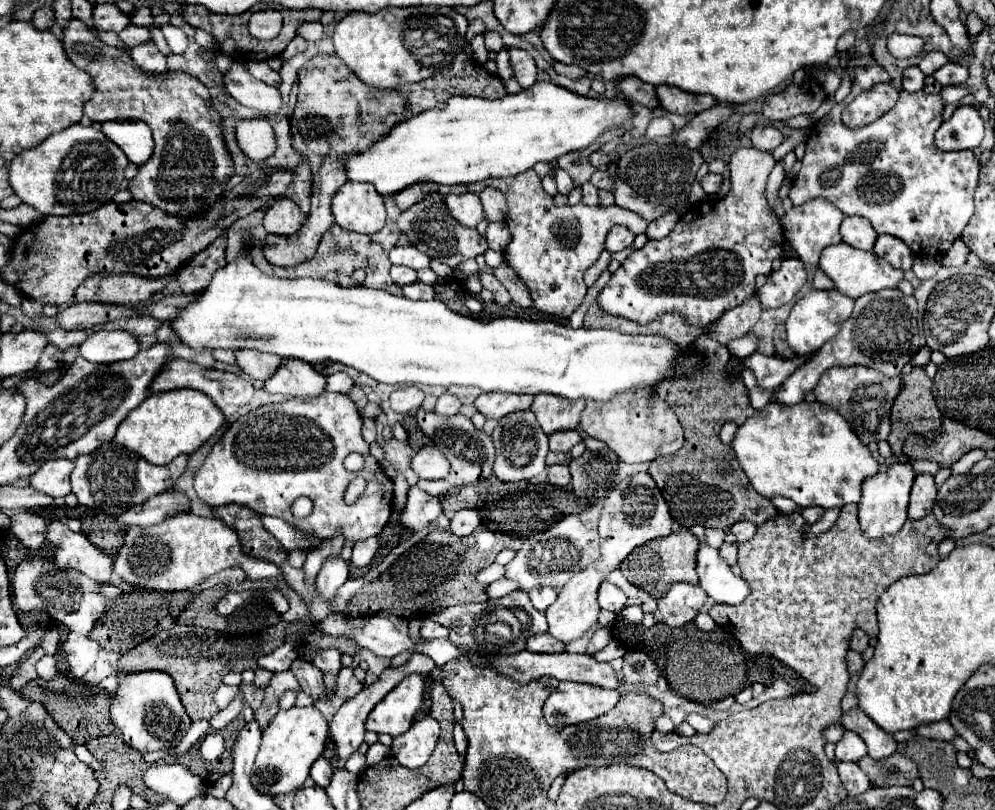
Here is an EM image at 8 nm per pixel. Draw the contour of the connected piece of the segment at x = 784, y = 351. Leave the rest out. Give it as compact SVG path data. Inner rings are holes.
M779 326L779 328L775 330L775 352L777 352L777 356L781 356L781 358L793 358L793 356L795 356L795 352L791 350L791 346L789 346L787 340L785 340L785 330L783 330L783 326Z

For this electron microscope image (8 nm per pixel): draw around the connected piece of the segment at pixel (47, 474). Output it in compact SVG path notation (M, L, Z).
M49 460L29 478L29 484L53 498L67 496L71 494L69 476L73 472L73 466L75 464L69 460Z

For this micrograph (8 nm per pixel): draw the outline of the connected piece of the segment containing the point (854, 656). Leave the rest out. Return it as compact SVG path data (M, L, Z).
M849 650L849 652L847 652L847 668L849 668L851 674L861 672L861 670L863 670L863 658L861 658L861 654Z

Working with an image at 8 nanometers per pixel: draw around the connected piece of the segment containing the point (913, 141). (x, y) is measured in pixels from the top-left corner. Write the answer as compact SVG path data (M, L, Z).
M901 92L899 106L889 110L873 124L849 130L841 122L841 110L845 102L831 108L809 134L801 170L793 180L789 198L795 206L813 200L827 198L847 216L863 216L879 234L891 234L903 240L917 256L943 256L953 242L961 236L969 218L973 216L973 192L977 186L977 158L971 150L963 152L937 152L933 150L933 132L943 124L943 100L941 94Z

